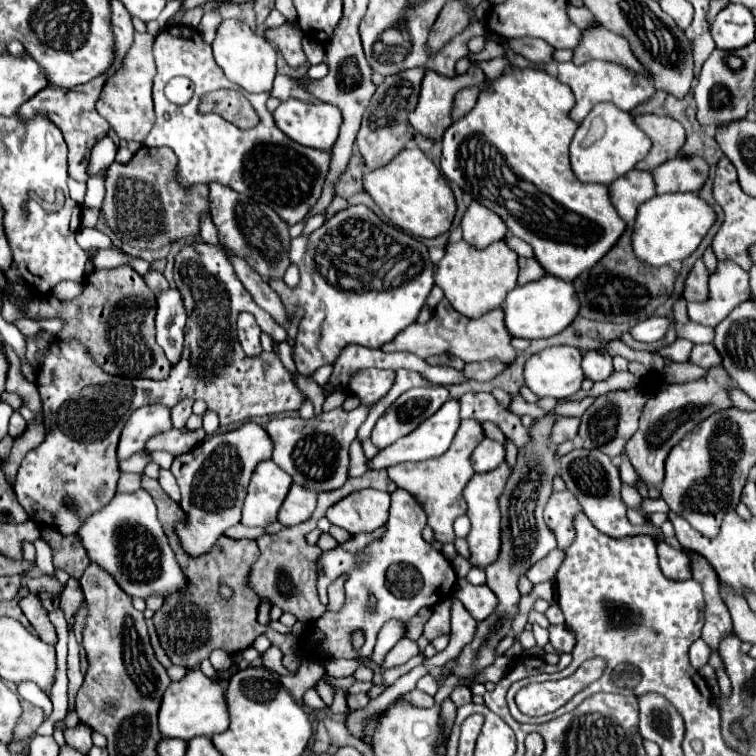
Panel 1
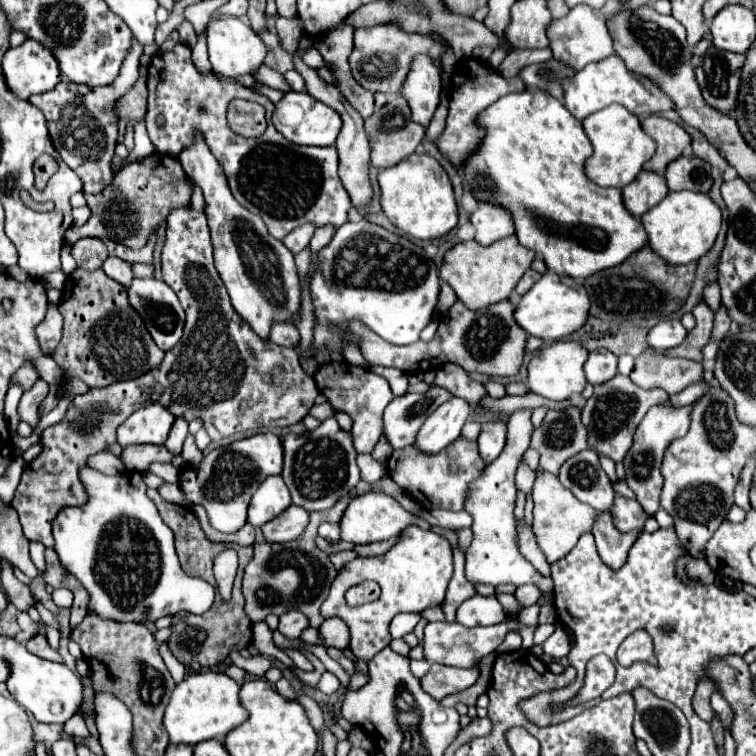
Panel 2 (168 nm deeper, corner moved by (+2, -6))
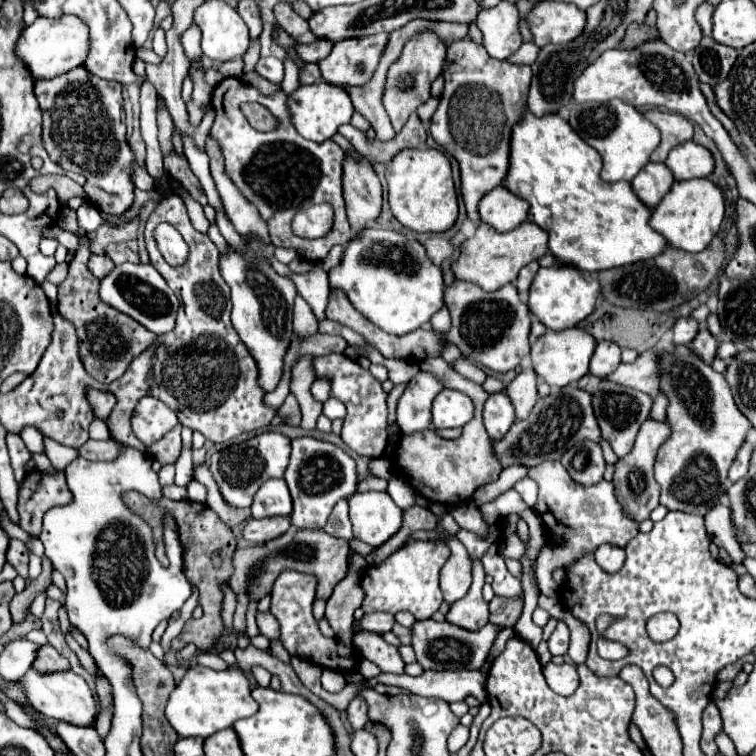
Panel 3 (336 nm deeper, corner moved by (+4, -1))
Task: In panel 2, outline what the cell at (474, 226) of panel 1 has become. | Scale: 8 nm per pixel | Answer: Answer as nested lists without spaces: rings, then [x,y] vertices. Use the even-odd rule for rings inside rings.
[[[482,202],[478,210],[470,216],[470,222],[476,228],[476,242],[482,246],[490,246],[496,240],[514,234],[514,222],[510,212],[490,202]]]

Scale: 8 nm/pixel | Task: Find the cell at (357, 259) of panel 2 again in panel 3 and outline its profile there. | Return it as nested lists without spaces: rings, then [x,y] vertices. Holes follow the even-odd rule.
[[[366,227],[366,231],[352,237],[344,245],[340,265],[328,271],[328,281],[330,289],[344,291],[350,303],[364,313],[370,323],[390,335],[416,331],[444,305],[440,267],[428,259],[422,243],[410,241],[406,235],[390,229]]]

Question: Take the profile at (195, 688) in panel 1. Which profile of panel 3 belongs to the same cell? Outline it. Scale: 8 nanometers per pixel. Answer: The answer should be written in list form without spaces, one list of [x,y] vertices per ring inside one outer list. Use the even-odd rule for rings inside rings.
[[[202,665],[190,667],[184,679],[172,691],[166,705],[166,719],[180,737],[210,737],[216,731],[228,729],[234,721],[250,717],[258,711],[258,703],[250,695],[250,685],[240,669],[214,671]]]

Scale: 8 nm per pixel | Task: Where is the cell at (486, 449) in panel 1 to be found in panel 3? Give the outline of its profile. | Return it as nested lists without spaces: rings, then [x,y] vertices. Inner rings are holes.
[[[492,393],[484,405],[484,427],[492,441],[502,439],[514,423],[514,407],[506,393]]]

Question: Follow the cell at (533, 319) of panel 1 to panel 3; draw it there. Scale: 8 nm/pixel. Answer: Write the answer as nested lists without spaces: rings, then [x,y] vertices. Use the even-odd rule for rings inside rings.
[[[554,263],[552,267],[540,267],[540,271],[536,273],[528,295],[528,309],[548,329],[562,331],[576,327],[582,319],[586,319],[594,311],[598,295],[600,295],[600,285],[594,273]]]

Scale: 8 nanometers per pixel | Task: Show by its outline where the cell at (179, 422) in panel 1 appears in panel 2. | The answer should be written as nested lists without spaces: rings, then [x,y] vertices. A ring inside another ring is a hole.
[[[176,418],[172,430],[170,430],[170,436],[166,440],[166,448],[170,454],[180,454],[182,452],[182,444],[184,444],[184,438],[188,434],[188,422],[182,420],[182,418]]]

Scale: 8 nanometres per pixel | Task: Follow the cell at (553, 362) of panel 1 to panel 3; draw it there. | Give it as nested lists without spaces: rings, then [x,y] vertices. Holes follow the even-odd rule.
[[[572,327],[564,331],[546,331],[534,345],[532,345],[532,367],[536,375],[552,387],[566,387],[588,373],[588,361],[594,353],[596,341],[584,329]]]

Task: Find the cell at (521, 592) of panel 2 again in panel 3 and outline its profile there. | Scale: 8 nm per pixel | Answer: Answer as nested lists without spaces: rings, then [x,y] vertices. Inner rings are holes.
[[[496,595],[490,601],[490,621],[500,627],[514,627],[522,615],[522,607],[524,607],[522,595],[520,599],[504,599]]]

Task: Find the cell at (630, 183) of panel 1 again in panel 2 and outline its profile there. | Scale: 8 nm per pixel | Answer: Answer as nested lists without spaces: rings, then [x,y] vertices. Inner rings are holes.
[[[642,170],[634,182],[630,182],[624,190],[624,204],[626,208],[640,218],[644,212],[654,208],[670,190],[666,178],[656,172]]]

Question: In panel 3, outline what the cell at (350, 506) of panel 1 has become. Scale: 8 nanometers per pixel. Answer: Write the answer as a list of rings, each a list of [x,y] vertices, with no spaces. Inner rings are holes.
[[[386,491],[354,493],[348,501],[354,537],[378,547],[388,541],[402,523],[402,509]]]

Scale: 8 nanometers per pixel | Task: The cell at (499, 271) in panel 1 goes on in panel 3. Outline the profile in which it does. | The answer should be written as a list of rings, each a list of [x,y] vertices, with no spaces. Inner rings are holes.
[[[522,223],[520,227],[508,231],[508,233],[498,233],[488,225],[480,225],[474,233],[472,239],[466,239],[460,245],[460,255],[452,263],[452,273],[458,281],[470,281],[482,287],[486,293],[498,291],[500,287],[514,283],[518,277],[518,271],[528,265],[534,259],[540,259],[548,249],[548,233],[536,227],[534,223]]]

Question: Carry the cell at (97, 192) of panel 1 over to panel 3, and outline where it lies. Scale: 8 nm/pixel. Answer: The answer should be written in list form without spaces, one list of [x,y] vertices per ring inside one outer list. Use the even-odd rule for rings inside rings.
[[[82,203],[82,205],[78,207],[76,215],[78,215],[78,223],[80,223],[80,227],[82,227],[84,231],[88,231],[88,233],[94,231],[94,229],[98,229],[98,227],[102,225],[102,217],[98,215],[96,207],[90,205],[90,203]]]

